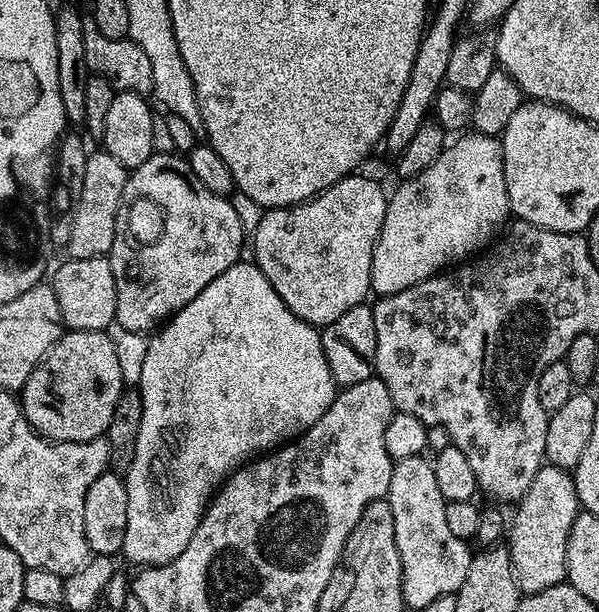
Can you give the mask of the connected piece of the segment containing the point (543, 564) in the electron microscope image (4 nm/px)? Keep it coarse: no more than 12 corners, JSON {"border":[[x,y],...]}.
{"border":[[542,467],[508,528],[519,593],[566,580],[573,475]]}

